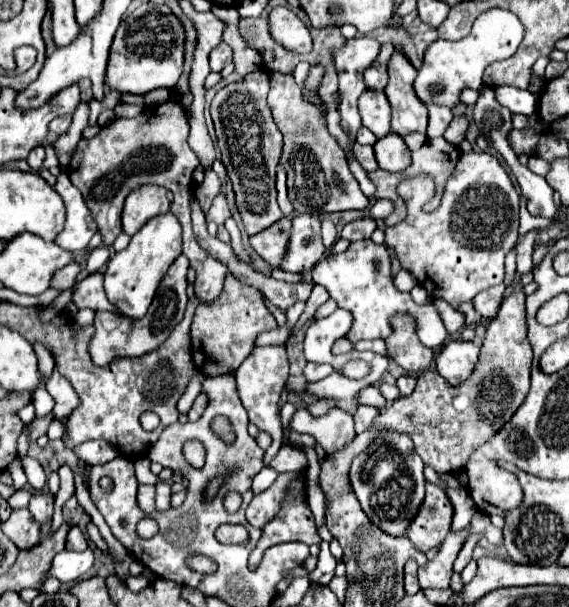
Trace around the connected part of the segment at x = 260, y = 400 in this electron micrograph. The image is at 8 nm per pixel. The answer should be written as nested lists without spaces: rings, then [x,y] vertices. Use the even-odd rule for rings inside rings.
[[[286,344],[281,347],[257,347],[253,349],[253,353],[241,363],[241,367],[235,373],[237,379],[237,391],[239,391],[239,399],[249,415],[249,421],[253,425],[259,427],[259,431],[265,431],[271,435],[273,443],[271,449],[267,451],[265,461],[271,461],[277,453],[277,449],[283,445],[283,423],[281,423],[281,411],[279,411],[279,399],[281,399],[281,391],[287,385],[287,377],[289,377],[289,363],[287,363]]]

